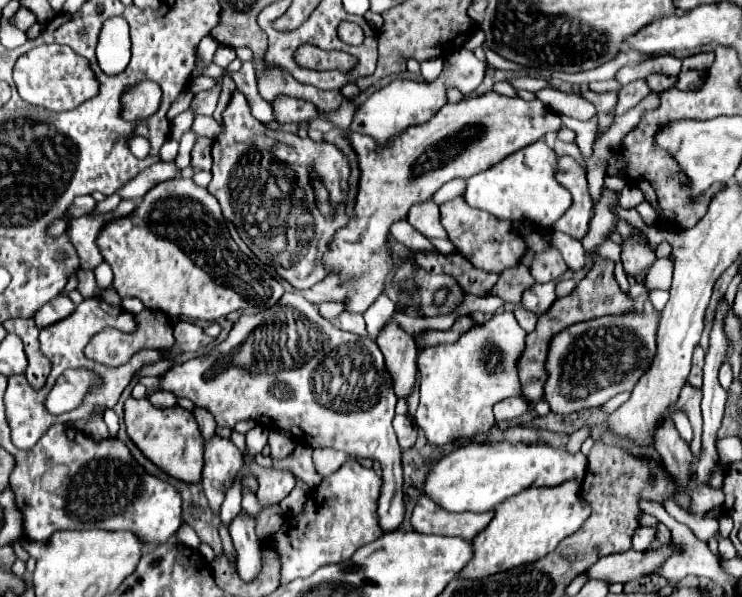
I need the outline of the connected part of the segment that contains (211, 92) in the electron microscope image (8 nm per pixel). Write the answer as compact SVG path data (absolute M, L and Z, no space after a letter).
M214 87L214 89L208 89L208 91L202 91L202 93L194 95L192 105L190 105L190 109L194 109L194 117L212 115L214 109L216 109L218 93L220 93L220 87Z

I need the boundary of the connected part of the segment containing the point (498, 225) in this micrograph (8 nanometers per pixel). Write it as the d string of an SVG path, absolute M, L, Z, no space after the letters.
M458 195L456 199L442 203L440 213L442 213L442 225L448 233L448 239L456 247L456 253L464 255L476 269L488 273L502 273L508 267L516 267L528 251L524 239L514 231L512 221L498 219L492 213L470 207L464 201L464 195Z

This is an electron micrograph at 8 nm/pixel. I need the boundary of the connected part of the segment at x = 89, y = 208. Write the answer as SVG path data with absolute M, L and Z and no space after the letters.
M86 195L86 197L76 197L76 199L74 199L74 205L70 207L70 215L72 215L72 217L84 217L84 215L92 213L94 207L96 207L96 201L94 201L90 195Z

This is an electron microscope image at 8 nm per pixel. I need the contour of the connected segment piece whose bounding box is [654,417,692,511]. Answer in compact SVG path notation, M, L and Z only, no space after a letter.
M670 417L662 419L662 423L658 423L658 429L654 429L654 447L662 457L662 463L678 483L680 493L676 495L676 503L684 511L688 511L686 491L688 491L688 481L692 477L692 453L688 443L678 435L674 421Z

